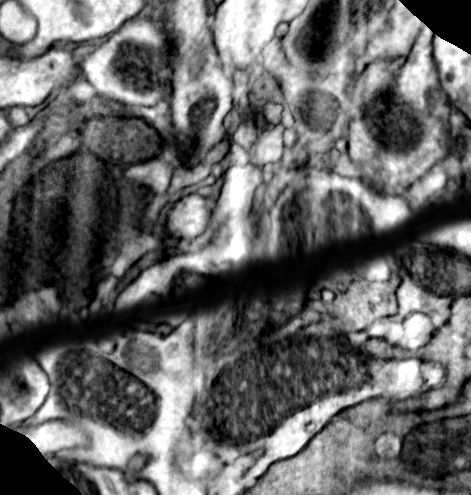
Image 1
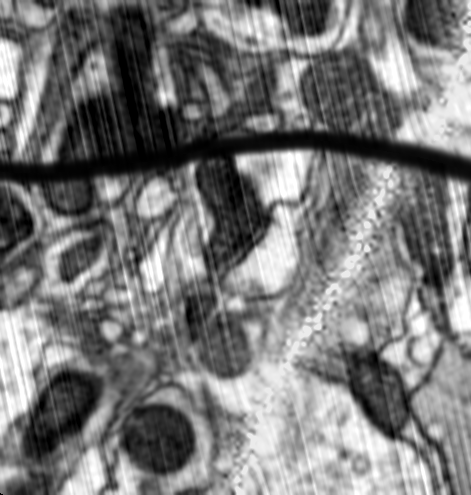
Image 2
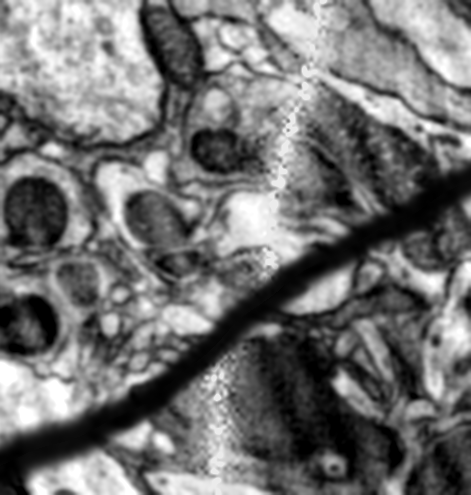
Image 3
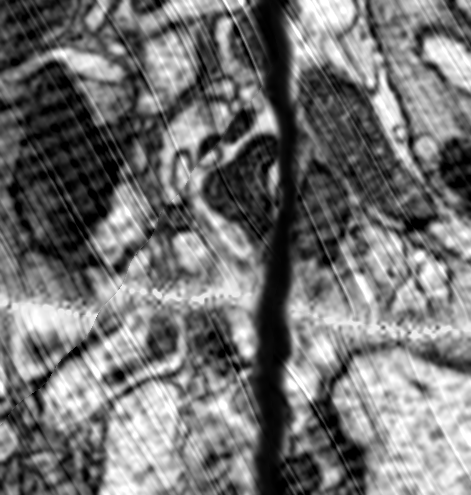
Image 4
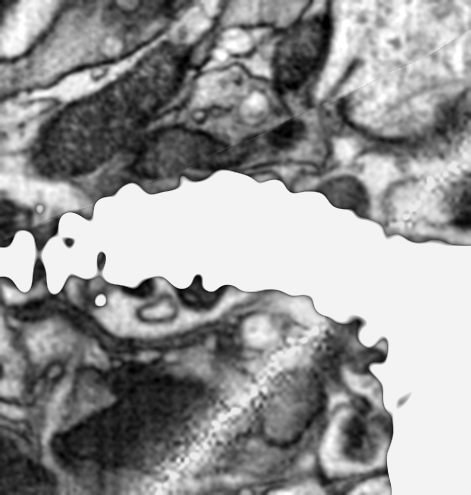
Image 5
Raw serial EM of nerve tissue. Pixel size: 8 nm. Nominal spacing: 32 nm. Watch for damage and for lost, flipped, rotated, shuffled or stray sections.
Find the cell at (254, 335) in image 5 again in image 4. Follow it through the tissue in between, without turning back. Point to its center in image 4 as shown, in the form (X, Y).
(189, 251)

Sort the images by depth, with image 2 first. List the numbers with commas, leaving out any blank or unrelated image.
2, 3, 1, 5, 4

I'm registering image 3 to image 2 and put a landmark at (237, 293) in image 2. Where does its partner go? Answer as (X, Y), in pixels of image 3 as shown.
(208, 238)

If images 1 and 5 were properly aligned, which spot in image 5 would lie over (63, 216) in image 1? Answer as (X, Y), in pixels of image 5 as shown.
(178, 429)

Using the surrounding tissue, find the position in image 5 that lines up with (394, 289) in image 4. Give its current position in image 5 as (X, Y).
(254, 77)

